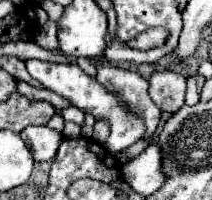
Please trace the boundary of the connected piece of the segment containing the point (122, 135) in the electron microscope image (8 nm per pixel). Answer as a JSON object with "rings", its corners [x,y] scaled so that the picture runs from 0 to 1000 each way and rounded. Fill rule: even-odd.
{"rings":[[[123,300],[123,340],[142,360],[151,390],[170,390],[179,410],[198,410],[226,450],[302,480],[340,530],[377,540],[406,570],[434,570],[453,600],[500,600],[519,630],[519,680],[509,680],[509,760],[566,760],[604,730],[623,730],[632,710],[670,700],[689,680],[689,620],[670,600],[660,570],[604,550],[557,490],[547,470],[528,470],[519,450],[500,450],[453,390],[415,380],[368,320],[245,320],[245,310],[198,310],[198,300]]]}

